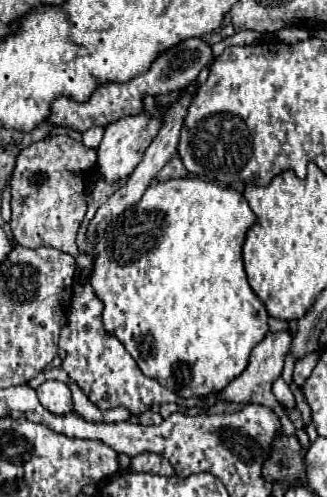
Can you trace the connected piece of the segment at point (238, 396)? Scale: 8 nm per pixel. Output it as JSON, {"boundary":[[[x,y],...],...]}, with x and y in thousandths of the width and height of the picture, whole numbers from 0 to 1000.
{"boundary":[[[872,664],[872,668],[817,672],[810,684],[798,684],[798,688],[774,700],[774,708],[768,708],[768,724],[761,724],[755,740],[749,740],[725,761],[713,761],[682,785],[651,789],[645,797],[670,797],[682,809],[798,813],[798,817],[817,817],[817,821],[829,821],[829,825],[847,833],[847,841],[853,841],[853,849],[859,849],[859,857],[865,857],[865,869],[872,869],[872,873],[902,873],[902,857],[896,857],[896,849],[884,845],[884,833],[872,829],[872,821],[847,809],[847,801],[841,801],[835,789],[829,789],[835,769],[859,757],[865,724],[872,724],[872,712],[884,708],[884,700],[890,700],[890,676],[884,676],[878,664]]]}

